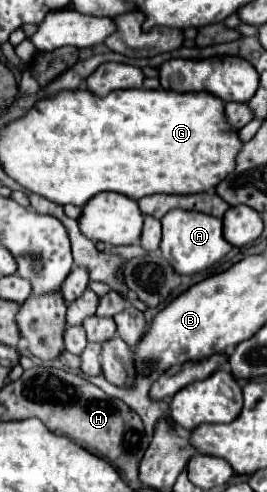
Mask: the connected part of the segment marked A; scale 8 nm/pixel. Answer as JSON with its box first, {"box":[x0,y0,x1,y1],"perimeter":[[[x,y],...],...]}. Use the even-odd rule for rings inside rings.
{"box":[161,210,231,274],"perimeter":[[[171,210],[161,218],[161,226],[163,226],[161,252],[173,264],[177,274],[203,272],[231,250],[231,244],[223,240],[223,224],[215,216],[187,210]]]}

